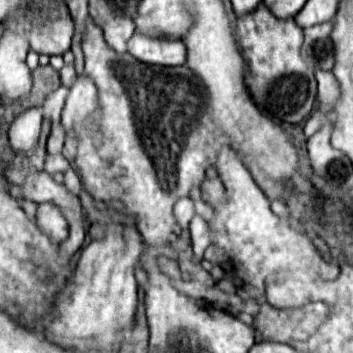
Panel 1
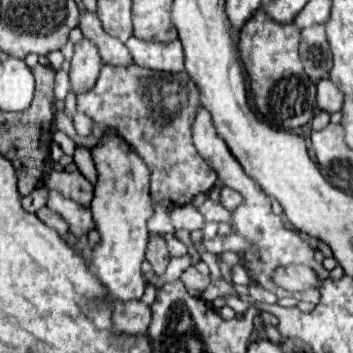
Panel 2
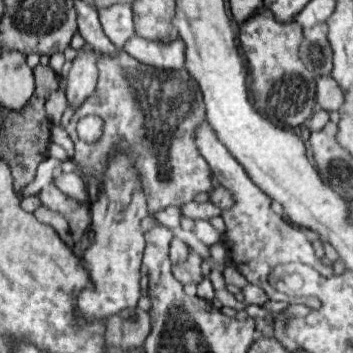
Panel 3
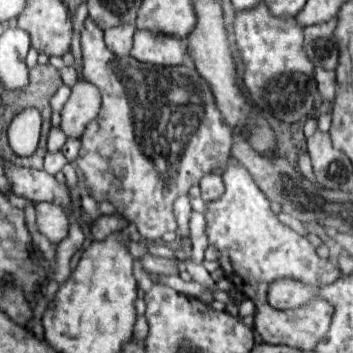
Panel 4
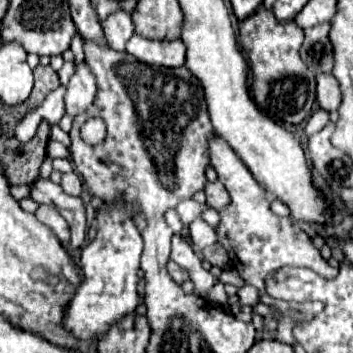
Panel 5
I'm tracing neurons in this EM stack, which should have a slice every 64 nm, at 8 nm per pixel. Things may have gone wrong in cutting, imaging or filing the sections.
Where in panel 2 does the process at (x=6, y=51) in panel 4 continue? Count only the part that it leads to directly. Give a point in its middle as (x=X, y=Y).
(x=10, y=84)

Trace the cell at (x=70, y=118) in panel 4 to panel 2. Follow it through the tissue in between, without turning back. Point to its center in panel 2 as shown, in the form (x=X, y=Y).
(x=86, y=66)

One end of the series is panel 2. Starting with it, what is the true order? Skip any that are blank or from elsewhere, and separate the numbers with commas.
2, 3, 5, 1, 4

